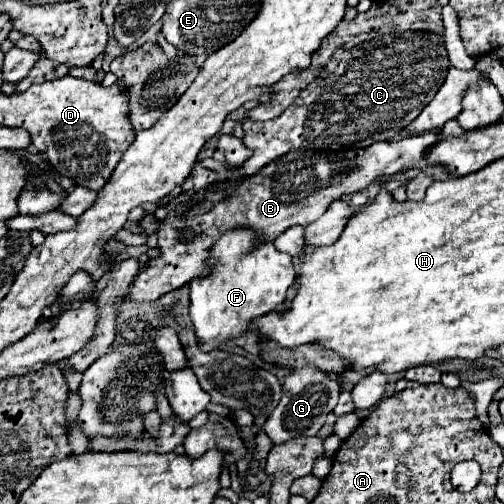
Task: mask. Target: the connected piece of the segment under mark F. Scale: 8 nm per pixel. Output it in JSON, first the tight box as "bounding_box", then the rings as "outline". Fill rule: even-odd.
{"bounding_box":[189,229,295,351],"outline":[[[233,229],[217,239],[211,251],[213,271],[207,277],[193,279],[189,283],[191,291],[191,321],[195,327],[197,345],[201,349],[213,351],[221,347],[221,341],[241,337],[249,331],[253,319],[275,311],[283,301],[285,293],[295,281],[295,271],[291,257],[279,253],[275,245],[259,243],[257,235],[249,229]],[[241,249],[255,249],[241,253]]]}

